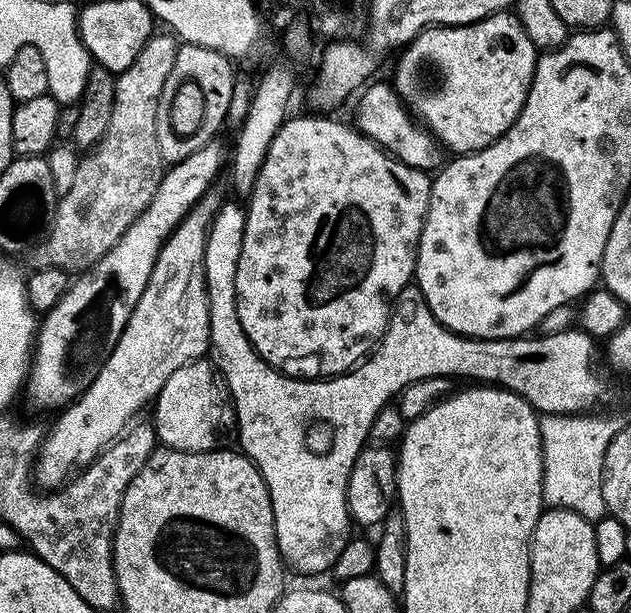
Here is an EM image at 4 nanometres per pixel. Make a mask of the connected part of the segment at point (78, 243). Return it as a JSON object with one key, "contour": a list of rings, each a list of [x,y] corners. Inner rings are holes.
{"contour":[[[162,32],[152,35],[137,59],[116,76],[113,119],[109,119],[109,127],[98,145],[79,161],[73,187],[59,198],[55,218],[41,245],[42,264],[68,271],[89,268],[119,242],[121,235],[149,207],[165,172],[165,162],[157,147],[157,103],[180,47],[170,32]]]}

